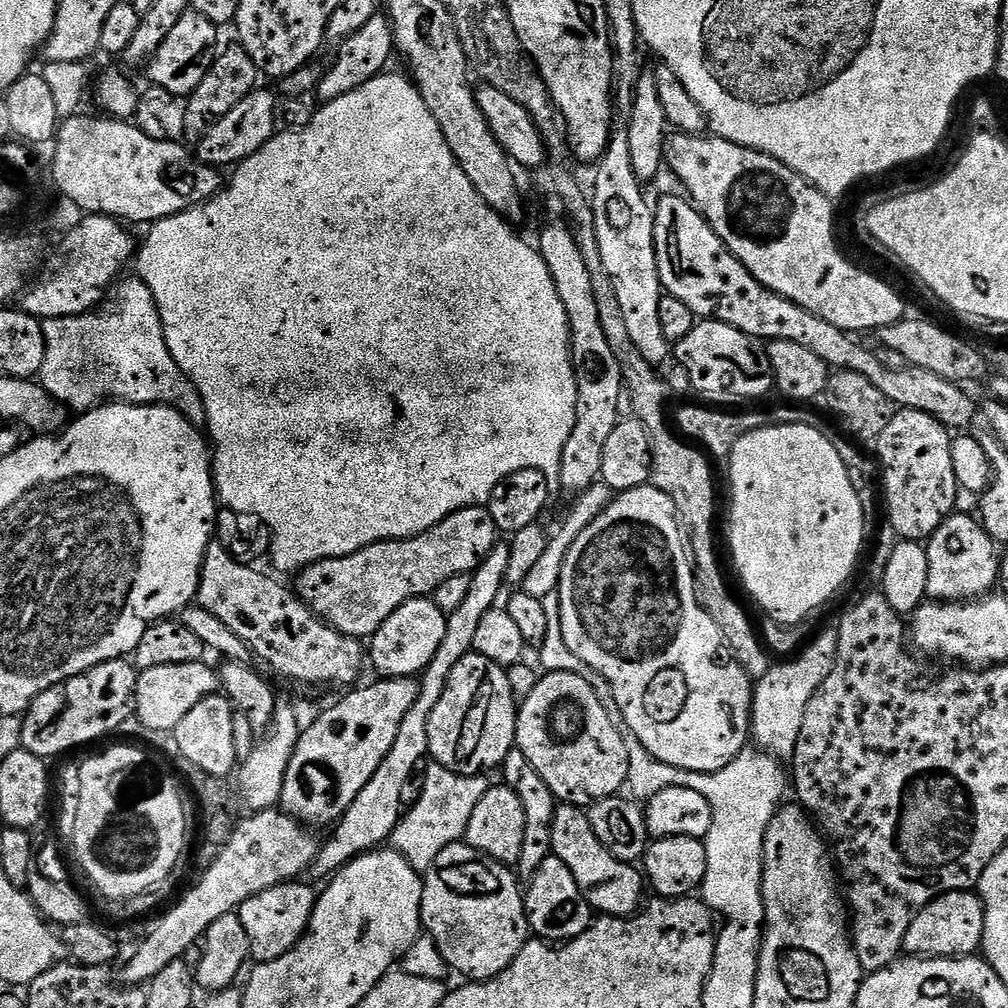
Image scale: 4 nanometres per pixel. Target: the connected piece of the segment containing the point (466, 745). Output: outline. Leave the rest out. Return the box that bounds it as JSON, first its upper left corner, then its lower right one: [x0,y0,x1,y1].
[428,654,518,776]

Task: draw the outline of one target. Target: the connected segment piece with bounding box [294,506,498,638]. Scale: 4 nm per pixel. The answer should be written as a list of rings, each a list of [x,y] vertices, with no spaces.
[[[487,507],[463,508],[450,514],[442,522],[438,522],[430,530],[412,536],[409,540],[380,540],[376,544],[368,544],[349,556],[339,556],[329,560],[319,560],[307,570],[295,577],[294,591],[305,604],[312,607],[317,616],[342,634],[357,638],[371,638],[408,600],[431,597],[446,582],[446,578],[467,576],[476,571],[484,559],[492,553],[498,543],[498,529],[491,512]]]

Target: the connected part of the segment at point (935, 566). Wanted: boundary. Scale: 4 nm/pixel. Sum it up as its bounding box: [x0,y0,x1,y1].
[926,514,1001,602]

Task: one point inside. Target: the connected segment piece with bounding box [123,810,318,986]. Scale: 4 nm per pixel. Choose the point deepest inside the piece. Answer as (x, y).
(271, 848)

